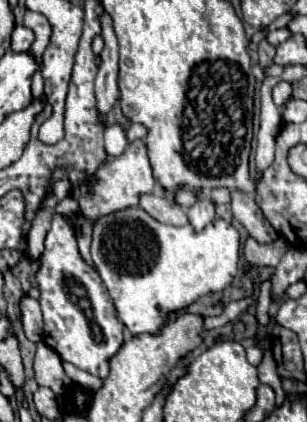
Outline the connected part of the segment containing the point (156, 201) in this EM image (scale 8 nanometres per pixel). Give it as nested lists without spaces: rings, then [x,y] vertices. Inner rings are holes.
[[[155,193],[155,195],[143,195],[141,209],[145,209],[153,219],[157,219],[159,223],[167,223],[167,225],[187,225],[187,215],[183,217],[183,209],[171,201],[169,197]]]

